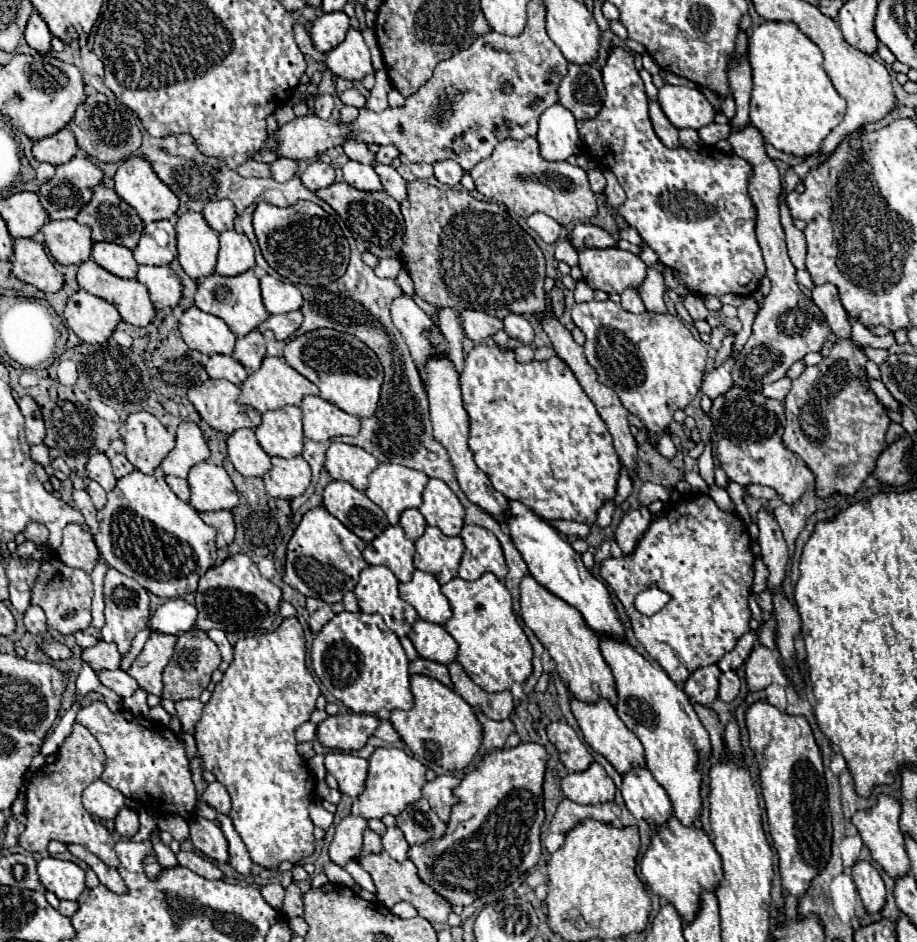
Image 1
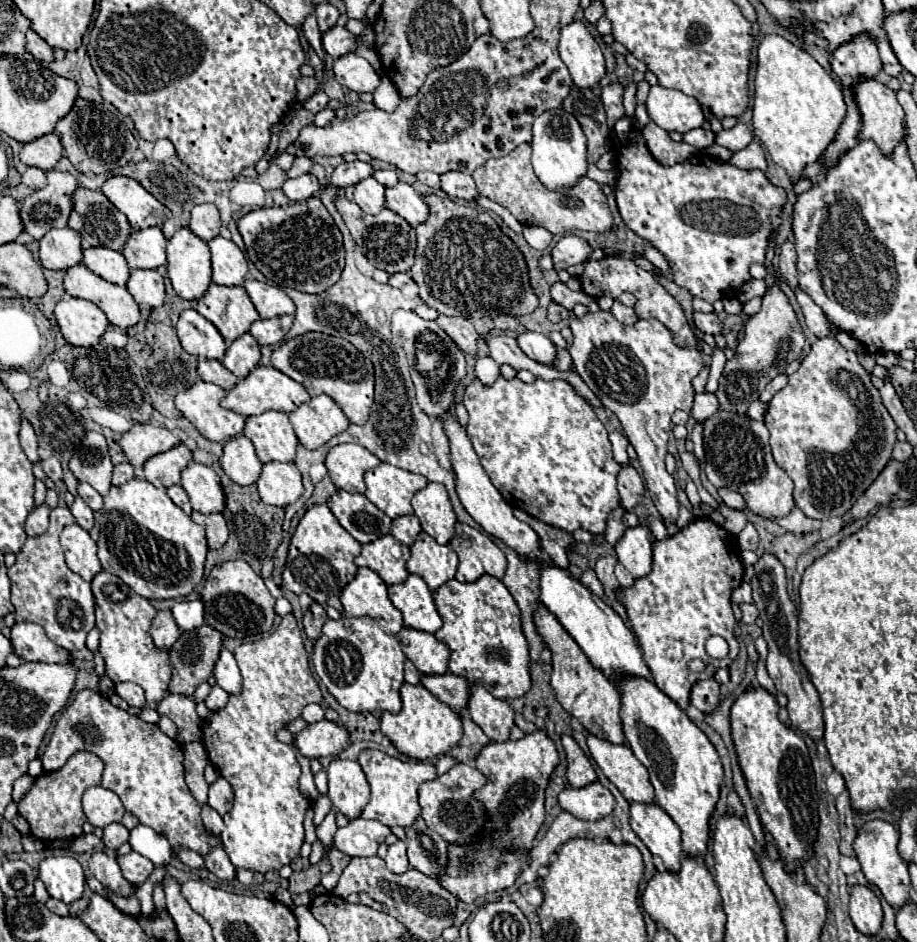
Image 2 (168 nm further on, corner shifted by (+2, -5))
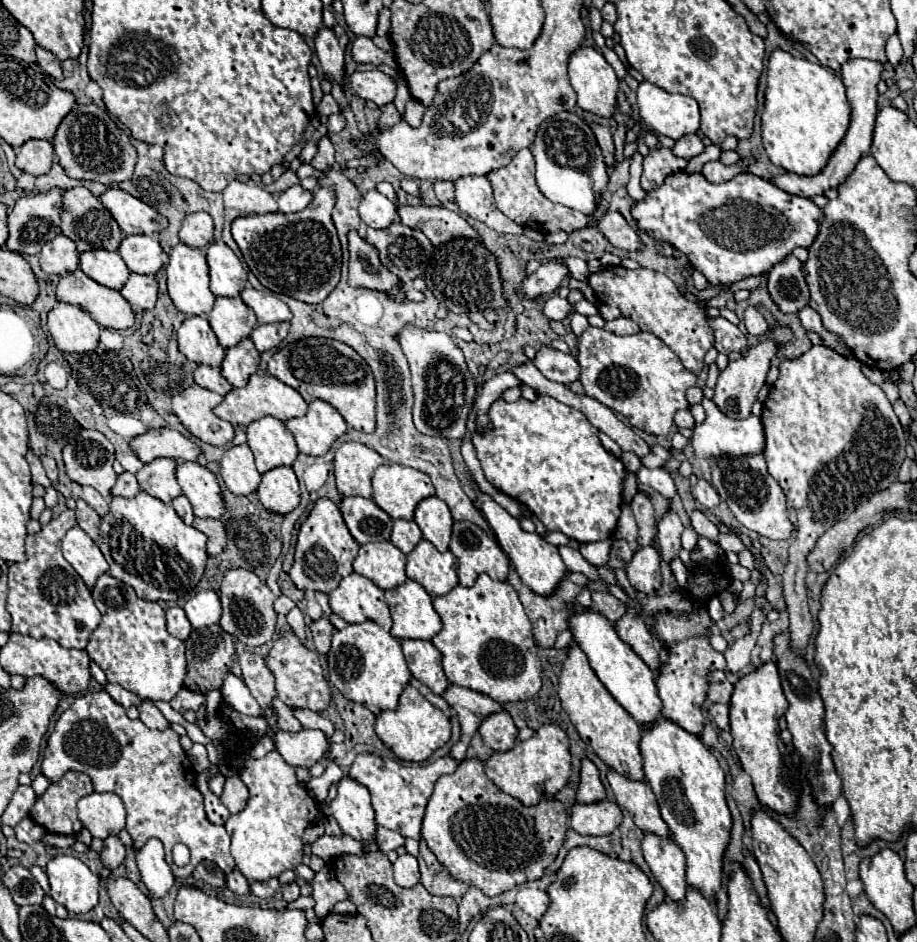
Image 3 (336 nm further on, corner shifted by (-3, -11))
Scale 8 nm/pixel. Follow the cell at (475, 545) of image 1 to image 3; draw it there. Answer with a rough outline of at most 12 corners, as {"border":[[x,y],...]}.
{"border":[[453,521],[459,585],[507,581],[509,559],[479,525]]}

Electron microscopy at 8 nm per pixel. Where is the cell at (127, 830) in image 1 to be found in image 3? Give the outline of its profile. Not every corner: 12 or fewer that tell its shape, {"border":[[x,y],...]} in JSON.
{"border":[[107,837],[101,861],[115,871],[125,859],[119,837]]}

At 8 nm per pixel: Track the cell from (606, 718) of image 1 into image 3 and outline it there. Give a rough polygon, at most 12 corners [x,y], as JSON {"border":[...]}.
{"border":[[615,771],[607,779],[617,805],[645,833],[669,835],[647,781]]}

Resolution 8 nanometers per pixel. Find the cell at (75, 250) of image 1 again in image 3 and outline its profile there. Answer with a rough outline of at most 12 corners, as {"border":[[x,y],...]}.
{"border":[[57,235],[39,253],[45,273],[65,275],[79,267],[75,243]]}

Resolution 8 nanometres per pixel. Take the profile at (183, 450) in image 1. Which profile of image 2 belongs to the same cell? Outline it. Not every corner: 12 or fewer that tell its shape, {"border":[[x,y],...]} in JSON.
{"border":[[180,443],[144,465],[156,487],[180,485],[192,451]]}

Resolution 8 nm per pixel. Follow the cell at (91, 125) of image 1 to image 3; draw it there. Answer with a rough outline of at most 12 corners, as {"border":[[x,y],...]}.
{"border":[[95,103],[75,105],[51,139],[73,179],[131,179],[129,135]]}

